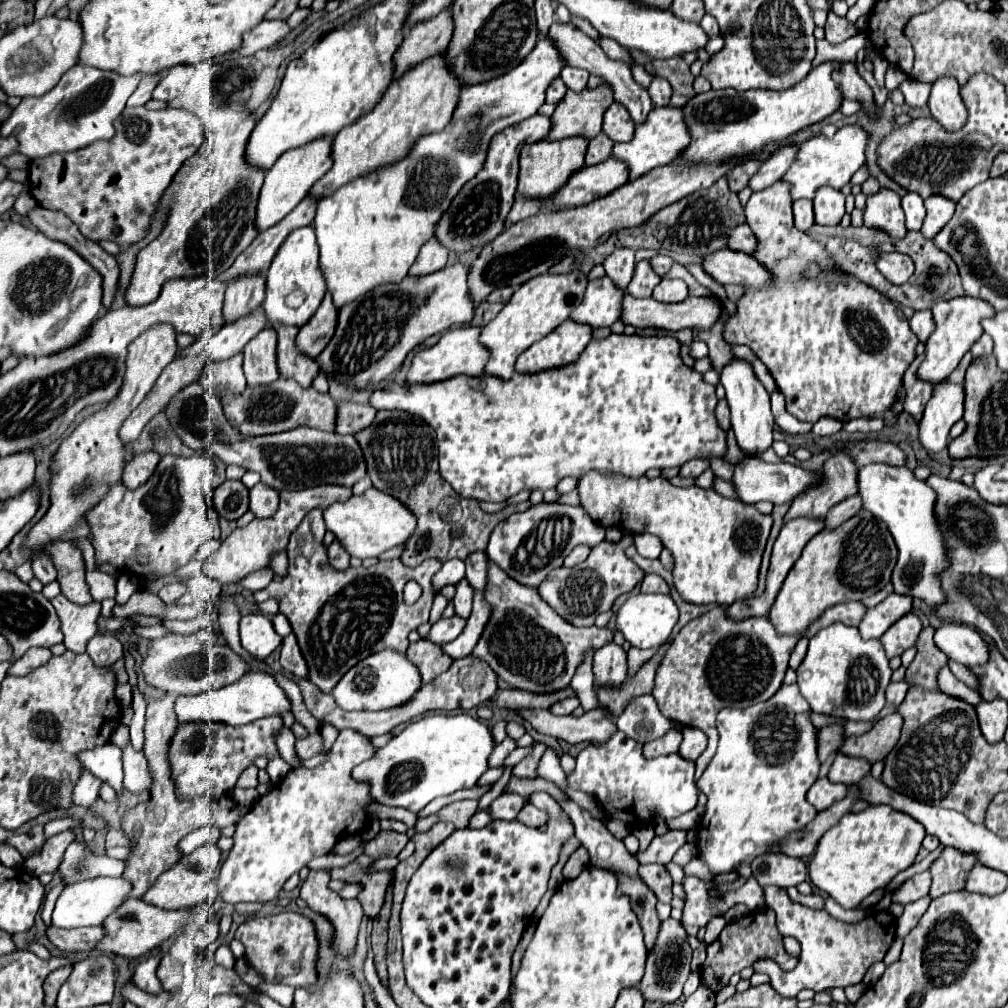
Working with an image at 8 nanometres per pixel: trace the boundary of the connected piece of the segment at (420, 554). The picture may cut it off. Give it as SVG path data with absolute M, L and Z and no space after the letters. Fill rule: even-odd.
M377 412L371 426L355 434L359 442L367 476L373 482L373 488L395 496L405 508L409 508L417 518L417 528L405 542L405 550L401 554L401 562L409 568L419 566L423 560L435 558L439 562L447 562L451 558L465 560L473 552L483 552L489 542L491 530L503 522L507 516L525 512L531 504L511 504L501 512L487 514L481 510L477 500L461 500L451 492L451 486L441 478L437 464L437 440L435 430L419 416L407 412ZM459 498L459 502L455 502ZM463 510L463 512L461 512ZM461 512L461 518L455 518Z

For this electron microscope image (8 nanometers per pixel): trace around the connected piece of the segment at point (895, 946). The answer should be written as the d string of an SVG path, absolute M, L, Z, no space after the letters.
M900 937L895 938L889 951L886 953L883 962L886 966L891 965L893 962L899 959L903 946L903 939Z

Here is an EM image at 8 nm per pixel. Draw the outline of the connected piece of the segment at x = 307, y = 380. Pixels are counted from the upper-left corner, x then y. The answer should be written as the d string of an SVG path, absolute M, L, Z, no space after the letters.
M275 324L275 330L279 334L279 346L277 346L279 374L283 378L293 378L303 388L309 388L313 378L319 374L319 364L313 358L309 358L297 350L295 336L297 336L299 328Z

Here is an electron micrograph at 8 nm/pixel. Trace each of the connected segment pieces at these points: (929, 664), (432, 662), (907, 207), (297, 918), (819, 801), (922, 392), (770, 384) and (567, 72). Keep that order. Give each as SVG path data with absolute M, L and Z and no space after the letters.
M931 626L919 634L919 640L915 644L917 656L907 668L905 678L937 678L937 670L947 666L947 654L935 648L933 634L935 634L935 628Z
M409 644L407 656L419 668L423 684L431 682L439 672L445 672L453 660L435 644Z
M907 192L901 200L901 206L903 206L905 218L907 218L907 228L909 230L921 230L921 224L925 218L925 206L923 206L921 196Z
M281 912L281 914L265 916L261 920L249 918L237 928L235 938L243 942L247 960L251 962L251 966L255 966L261 972L263 978L285 982L295 988L315 986L317 982L317 974L315 974L317 938L315 938L313 924L305 916L293 914L293 912Z
M819 778L807 792L807 802L817 808L817 812L829 808L831 804L843 800L847 796L845 784L831 784L827 778Z
M923 354L917 356L911 366L907 368L907 372L903 374L903 384L907 388L907 398L905 398L905 412L909 416L915 418L915 422L919 424L921 422L921 416L923 416L923 408L927 404L927 400L931 398L931 384L923 384L921 380L915 380L915 368L919 368L923 360Z
M757 364L755 370L757 370L757 376L759 376L761 384L767 388L767 392L769 394L775 392L775 390L777 390L777 388L775 388L775 380L773 380L773 376L767 372L767 368L763 368L763 364Z
M565 66L561 72L561 80L565 82L565 86L575 92L581 92L587 86L587 78L589 72L583 72L581 68L573 68L573 66Z

